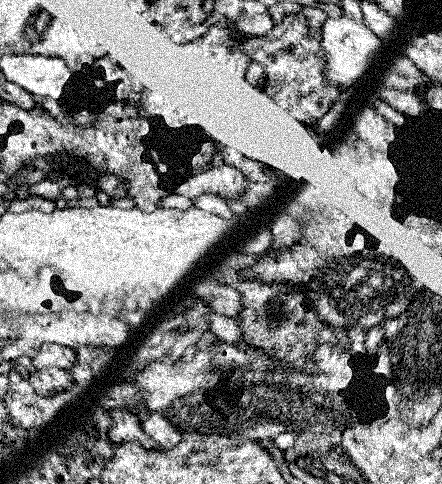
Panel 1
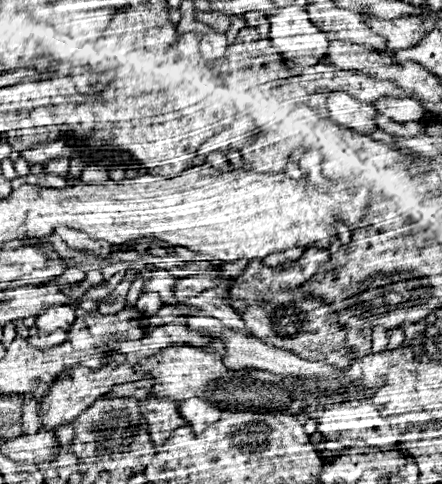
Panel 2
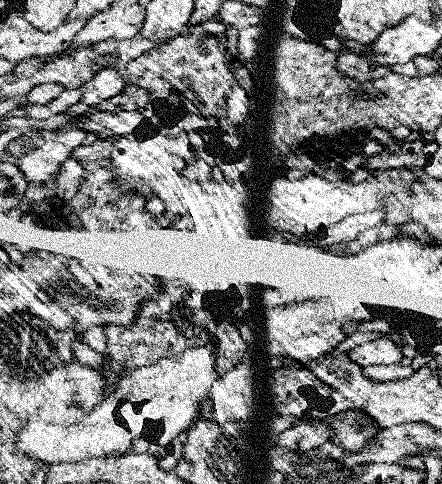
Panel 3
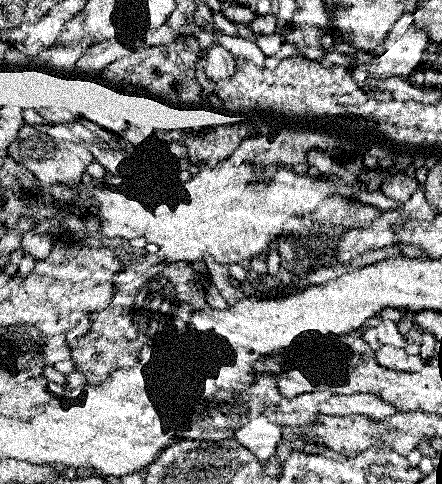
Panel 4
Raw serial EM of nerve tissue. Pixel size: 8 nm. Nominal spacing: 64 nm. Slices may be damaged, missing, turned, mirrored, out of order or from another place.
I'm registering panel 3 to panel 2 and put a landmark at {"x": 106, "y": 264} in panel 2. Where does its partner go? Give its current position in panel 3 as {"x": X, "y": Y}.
{"x": 309, "y": 304}

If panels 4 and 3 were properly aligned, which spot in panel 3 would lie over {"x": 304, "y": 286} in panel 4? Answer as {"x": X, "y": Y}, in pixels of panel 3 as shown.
{"x": 284, "y": 301}

